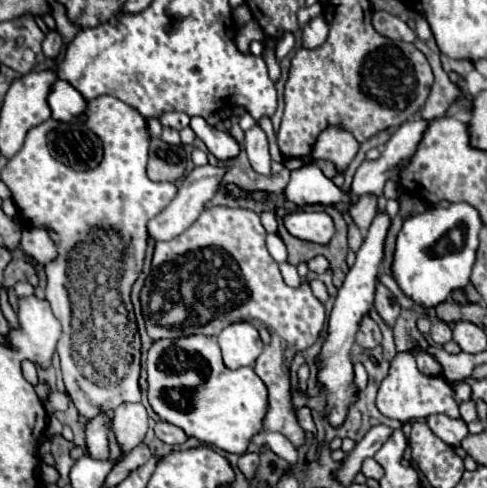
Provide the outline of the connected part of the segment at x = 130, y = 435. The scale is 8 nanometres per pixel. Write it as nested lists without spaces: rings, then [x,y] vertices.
[[[126,403],[114,409],[112,431],[116,435],[120,453],[128,455],[134,447],[144,441],[148,431],[148,413],[142,403]]]

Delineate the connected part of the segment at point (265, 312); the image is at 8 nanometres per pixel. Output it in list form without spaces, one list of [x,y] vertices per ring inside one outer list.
[[[212,207],[212,209],[204,209],[200,213],[200,217],[196,219],[194,225],[190,225],[184,233],[180,233],[178,237],[174,237],[172,241],[160,241],[156,243],[154,247],[154,257],[152,257],[152,271],[148,275],[148,285],[142,289],[140,293],[140,305],[142,305],[142,315],[144,315],[144,323],[146,323],[146,331],[152,339],[176,339],[176,337],[184,337],[184,335],[196,335],[196,333],[202,333],[202,335],[218,335],[226,325],[234,323],[234,321],[246,321],[246,323],[252,323],[256,327],[264,325],[270,335],[272,335],[272,343],[264,347],[264,355],[258,357],[256,365],[254,365],[254,373],[264,381],[266,389],[268,389],[268,413],[264,417],[264,433],[268,431],[278,431],[282,433],[284,437],[288,437],[296,447],[304,443],[304,431],[298,427],[296,423],[296,417],[294,417],[294,405],[290,401],[290,361],[292,357],[298,353],[298,351],[304,351],[308,349],[310,345],[314,345],[324,329],[324,323],[326,323],[326,313],[324,313],[324,305],[312,295],[310,287],[300,287],[300,289],[294,289],[294,287],[288,287],[284,281],[282,281],[282,275],[280,275],[280,269],[278,269],[278,263],[270,257],[268,249],[266,249],[266,229],[262,227],[260,223],[260,217],[250,211],[250,209],[228,209],[228,207]]]

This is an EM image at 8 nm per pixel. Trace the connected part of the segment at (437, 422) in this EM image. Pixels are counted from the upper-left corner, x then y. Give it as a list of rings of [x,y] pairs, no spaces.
[[[430,415],[428,427],[448,445],[460,445],[468,435],[468,425],[464,419],[452,419],[448,415]]]

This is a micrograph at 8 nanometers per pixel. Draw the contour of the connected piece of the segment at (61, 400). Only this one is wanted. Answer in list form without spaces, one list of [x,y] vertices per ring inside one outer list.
[[[48,389],[48,399],[44,399],[44,405],[46,405],[48,415],[50,415],[50,417],[54,417],[54,413],[56,413],[56,411],[66,409],[66,395],[64,395],[64,393],[58,393],[58,391]]]

